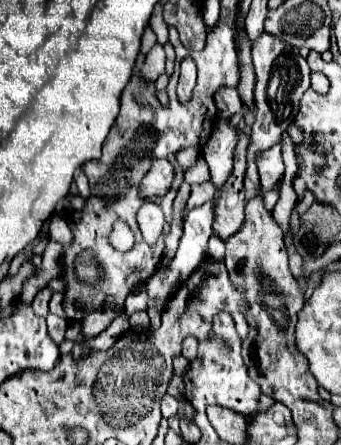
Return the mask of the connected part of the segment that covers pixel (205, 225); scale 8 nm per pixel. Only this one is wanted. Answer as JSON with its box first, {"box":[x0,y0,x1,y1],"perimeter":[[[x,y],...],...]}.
{"box":[145,200,215,314],"perimeter":[[[209,200],[197,208],[193,208],[187,218],[185,218],[185,224],[183,224],[183,236],[179,240],[179,248],[175,252],[175,256],[171,258],[171,262],[167,266],[161,266],[153,276],[151,280],[147,280],[145,284],[145,292],[149,296],[149,302],[147,306],[151,306],[153,302],[159,304],[159,314],[165,312],[165,304],[167,300],[171,300],[175,296],[175,292],[181,288],[181,284],[197,270],[197,266],[205,260],[207,256],[207,240],[211,238],[213,234],[213,206],[215,206],[215,200]]]}

